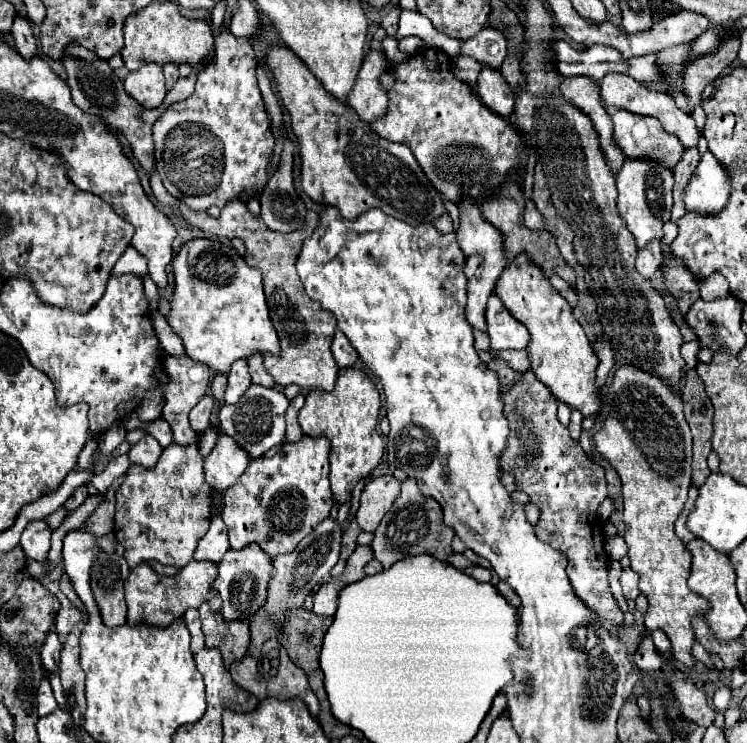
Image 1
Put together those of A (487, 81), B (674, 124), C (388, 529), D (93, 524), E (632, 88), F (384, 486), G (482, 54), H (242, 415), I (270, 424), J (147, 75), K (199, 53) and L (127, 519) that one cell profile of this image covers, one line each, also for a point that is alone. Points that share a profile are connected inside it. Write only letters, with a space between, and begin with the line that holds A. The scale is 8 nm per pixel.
A
B E
C
D
F
G
H I
J
K
L

